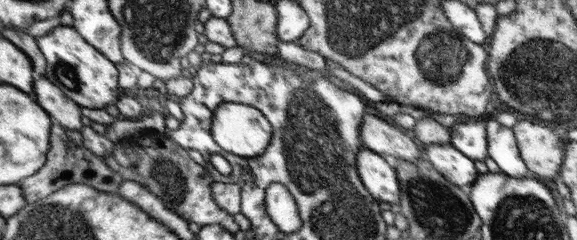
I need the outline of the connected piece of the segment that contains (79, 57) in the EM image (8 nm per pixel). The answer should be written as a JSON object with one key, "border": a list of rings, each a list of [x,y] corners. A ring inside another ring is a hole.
{"border":[[[58,26],[50,34],[37,38],[37,44],[44,56],[48,58],[48,79],[56,82],[82,108],[102,109],[107,104],[113,104],[120,96],[116,84],[116,68],[111,59],[96,51],[87,43],[72,26]]]}

